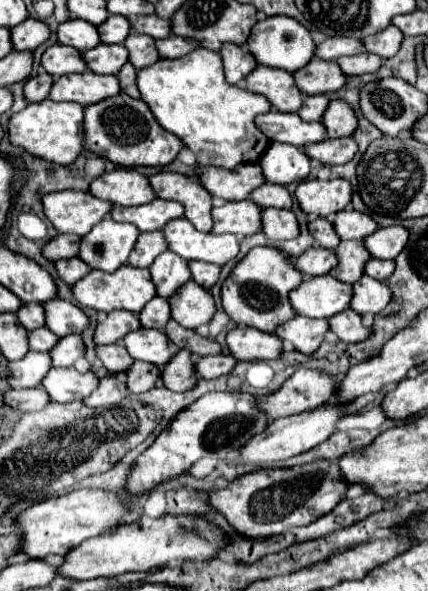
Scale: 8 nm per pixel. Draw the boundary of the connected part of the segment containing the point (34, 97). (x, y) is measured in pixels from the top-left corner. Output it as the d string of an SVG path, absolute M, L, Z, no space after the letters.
M42 73L42 75L36 75L32 79L26 81L24 85L24 95L30 103L34 101L44 101L48 95L50 95L50 87L54 85L54 79L48 75L48 73Z

